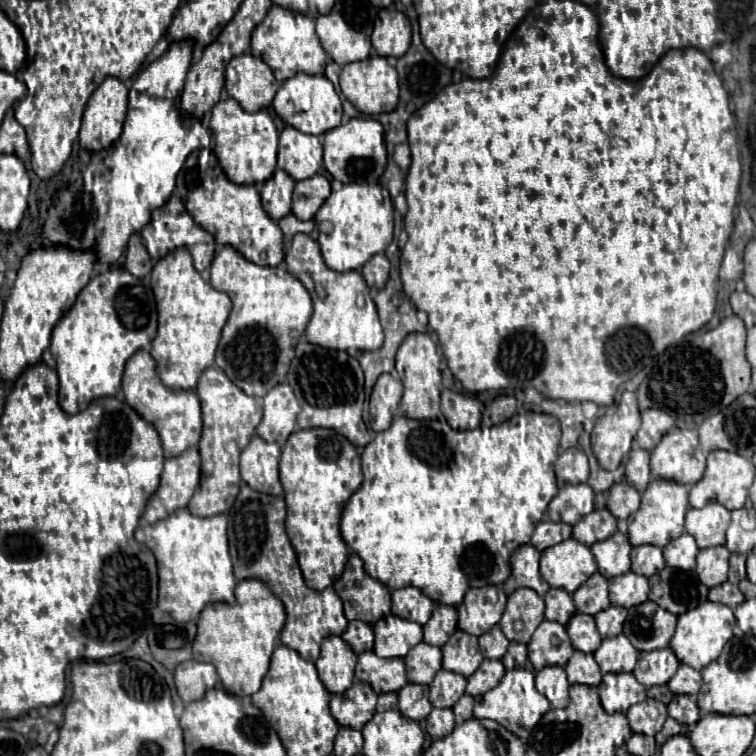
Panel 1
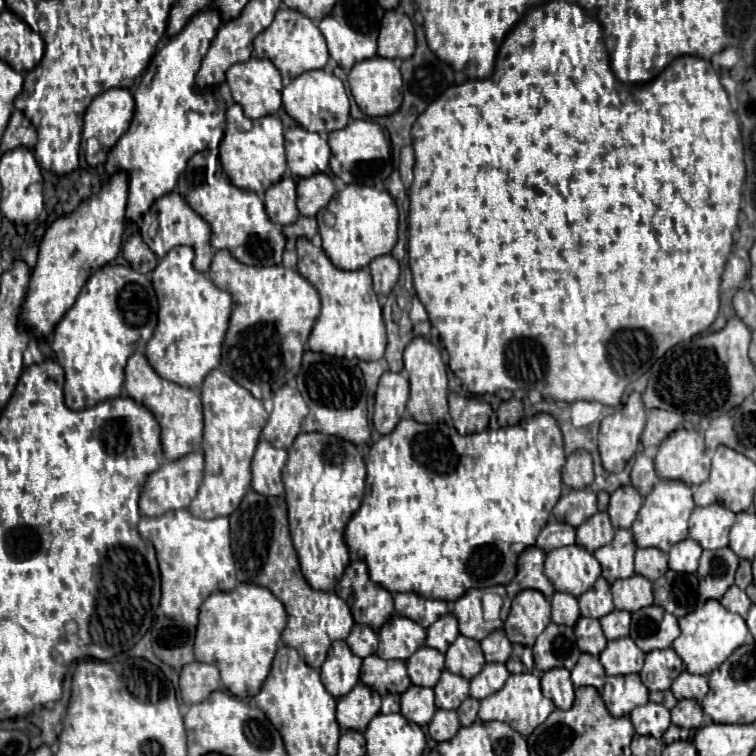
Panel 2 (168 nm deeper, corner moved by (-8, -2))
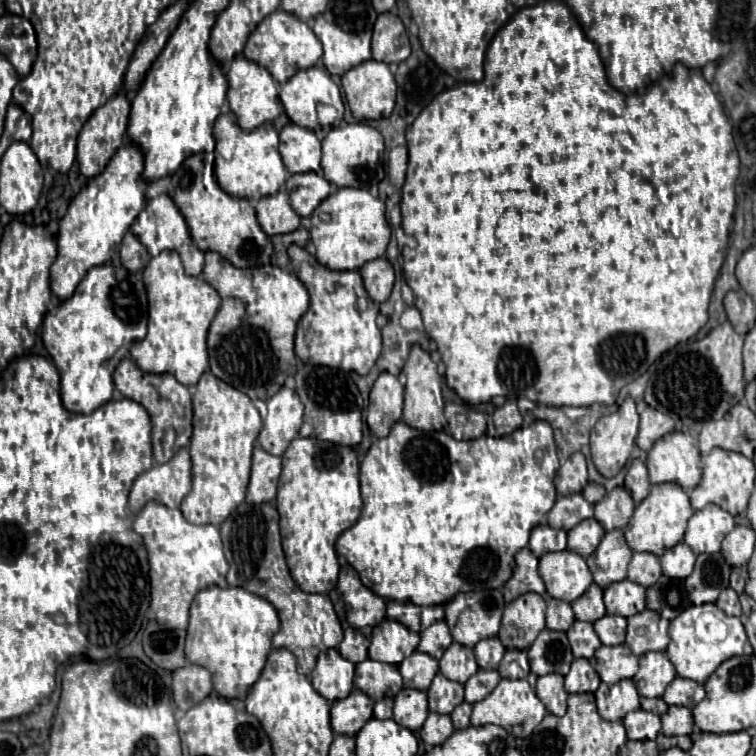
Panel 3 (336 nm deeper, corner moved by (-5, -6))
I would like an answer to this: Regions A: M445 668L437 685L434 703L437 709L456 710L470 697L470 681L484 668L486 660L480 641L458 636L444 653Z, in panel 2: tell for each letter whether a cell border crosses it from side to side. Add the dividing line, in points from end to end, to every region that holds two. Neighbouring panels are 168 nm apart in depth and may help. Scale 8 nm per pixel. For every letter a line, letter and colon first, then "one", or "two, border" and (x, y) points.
A: two, border (446, 669), (458, 674), (470, 680)

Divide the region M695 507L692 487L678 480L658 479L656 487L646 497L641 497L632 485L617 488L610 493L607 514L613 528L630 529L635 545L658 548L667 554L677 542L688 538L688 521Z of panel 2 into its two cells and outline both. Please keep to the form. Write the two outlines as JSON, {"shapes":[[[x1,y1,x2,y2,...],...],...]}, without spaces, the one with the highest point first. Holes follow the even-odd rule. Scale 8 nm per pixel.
{"shapes":[[[658,479,656,487,653,487,648,496,644,497,637,518,631,525,630,531,633,533,635,545,640,548,658,548,667,554,677,542,688,538,688,521,695,507,692,487,678,480]],[[632,485,621,486,610,493,607,514,615,529,631,529,637,513,643,505,644,497,641,497]]]}

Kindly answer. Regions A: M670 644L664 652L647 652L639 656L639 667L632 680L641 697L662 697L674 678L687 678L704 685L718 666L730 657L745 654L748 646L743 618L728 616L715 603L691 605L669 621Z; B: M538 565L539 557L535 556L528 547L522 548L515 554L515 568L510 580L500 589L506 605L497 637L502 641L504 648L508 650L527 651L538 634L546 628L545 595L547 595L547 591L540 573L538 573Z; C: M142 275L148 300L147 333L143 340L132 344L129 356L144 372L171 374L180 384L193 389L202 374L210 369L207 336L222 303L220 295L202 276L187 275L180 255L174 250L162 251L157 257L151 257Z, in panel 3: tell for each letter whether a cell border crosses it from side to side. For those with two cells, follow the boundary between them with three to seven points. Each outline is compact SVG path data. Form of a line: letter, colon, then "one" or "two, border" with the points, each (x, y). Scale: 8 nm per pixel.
A: two, border (665, 650), (671, 663), (677, 676)
B: two, border (544, 597), (533, 591), (528, 591), (518, 595), (506, 604)
C: one

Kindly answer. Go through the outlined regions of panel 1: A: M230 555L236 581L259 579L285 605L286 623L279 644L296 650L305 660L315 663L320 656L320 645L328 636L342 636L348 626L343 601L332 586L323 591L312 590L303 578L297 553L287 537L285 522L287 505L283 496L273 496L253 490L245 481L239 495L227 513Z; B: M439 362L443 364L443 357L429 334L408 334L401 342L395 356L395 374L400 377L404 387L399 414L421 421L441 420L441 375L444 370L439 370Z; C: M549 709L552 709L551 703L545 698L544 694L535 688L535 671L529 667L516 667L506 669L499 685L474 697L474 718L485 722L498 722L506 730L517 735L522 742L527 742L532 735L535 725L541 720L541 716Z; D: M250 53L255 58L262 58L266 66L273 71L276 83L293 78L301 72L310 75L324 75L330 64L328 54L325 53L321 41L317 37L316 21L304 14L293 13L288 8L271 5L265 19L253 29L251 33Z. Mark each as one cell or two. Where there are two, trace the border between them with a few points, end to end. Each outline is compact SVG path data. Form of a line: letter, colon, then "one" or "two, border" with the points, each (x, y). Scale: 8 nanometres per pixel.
A: one
B: one
C: one
D: one

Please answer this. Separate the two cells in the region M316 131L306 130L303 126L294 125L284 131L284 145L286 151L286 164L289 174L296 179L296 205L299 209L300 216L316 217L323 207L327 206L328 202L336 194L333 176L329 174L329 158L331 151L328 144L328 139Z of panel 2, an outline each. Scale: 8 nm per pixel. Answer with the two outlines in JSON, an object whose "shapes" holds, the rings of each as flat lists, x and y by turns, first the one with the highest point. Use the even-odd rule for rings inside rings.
{"shapes":[[[294,125,284,131,286,164,294,179,314,176,318,172,328,172,331,151,328,139,316,131]],[[318,172,314,176,296,179,296,205,300,216,316,217,336,194,333,176,329,172]]]}

